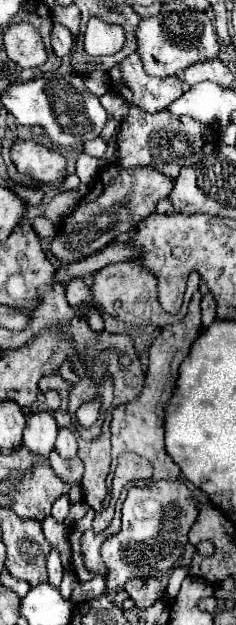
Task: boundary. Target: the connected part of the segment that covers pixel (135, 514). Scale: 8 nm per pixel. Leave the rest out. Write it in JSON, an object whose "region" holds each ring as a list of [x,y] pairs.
{"region":[[[182,480],[152,482],[146,488],[130,488],[122,504],[122,528],[102,546],[102,558],[108,566],[108,592],[116,594],[122,584],[134,576],[150,578],[152,574],[170,572],[188,542],[188,532],[194,524],[194,498]]]}

